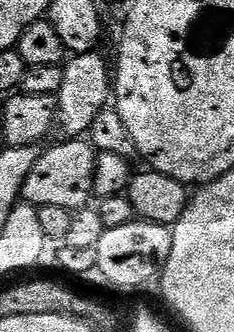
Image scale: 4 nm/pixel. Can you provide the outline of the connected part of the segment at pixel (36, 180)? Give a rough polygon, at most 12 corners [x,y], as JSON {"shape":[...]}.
{"shape":[[84,138],[40,152],[20,198],[74,212],[93,195]]}

